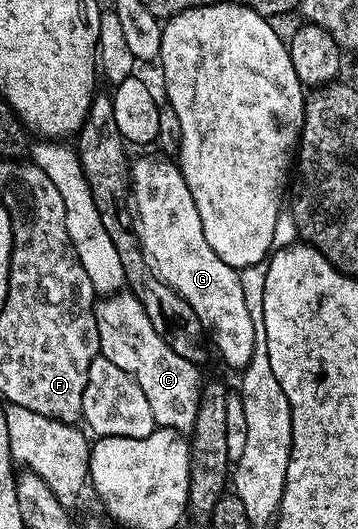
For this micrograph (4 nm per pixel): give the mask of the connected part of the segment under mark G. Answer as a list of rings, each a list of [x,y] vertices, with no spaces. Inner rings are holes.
[[[163,154],[156,156],[140,156],[130,164],[130,204],[134,209],[134,231],[140,240],[140,248],[148,259],[151,271],[158,279],[169,284],[176,293],[198,314],[205,333],[216,343],[220,356],[232,368],[243,370],[252,362],[256,335],[254,321],[250,319],[250,310],[246,310],[246,294],[242,294],[242,282],[237,269],[230,267],[206,242],[206,234],[202,234],[202,218],[198,218],[198,206],[194,206],[194,198],[190,194],[190,186],[180,173],[180,165],[175,159]]]

